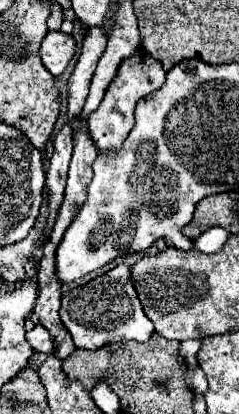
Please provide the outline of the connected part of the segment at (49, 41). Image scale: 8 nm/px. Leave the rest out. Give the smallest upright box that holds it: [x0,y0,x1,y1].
[39,32,75,76]

